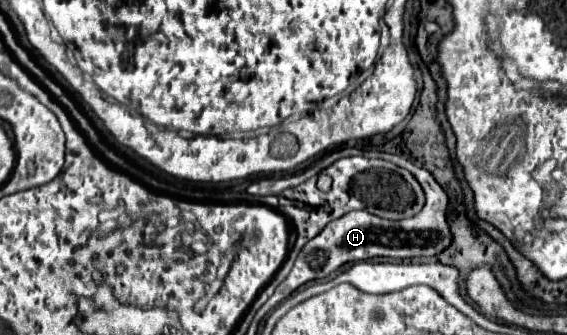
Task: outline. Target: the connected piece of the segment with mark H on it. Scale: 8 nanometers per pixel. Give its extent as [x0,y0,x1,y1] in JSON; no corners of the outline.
[259,152,453,316]

